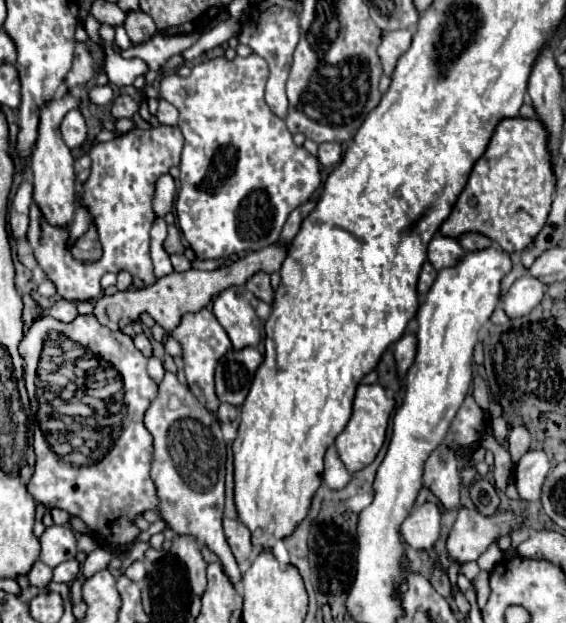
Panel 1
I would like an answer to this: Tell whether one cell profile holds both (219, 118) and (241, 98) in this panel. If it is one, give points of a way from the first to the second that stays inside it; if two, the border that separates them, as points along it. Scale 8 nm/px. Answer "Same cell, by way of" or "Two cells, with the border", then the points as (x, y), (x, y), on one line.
Same cell, by way of (226, 101)

